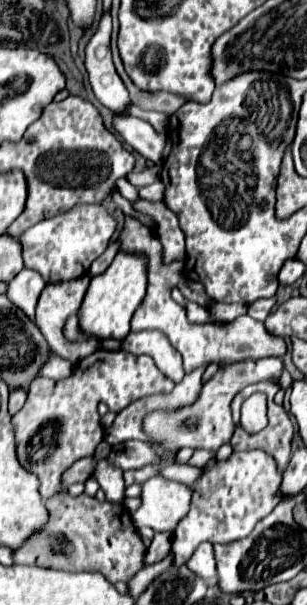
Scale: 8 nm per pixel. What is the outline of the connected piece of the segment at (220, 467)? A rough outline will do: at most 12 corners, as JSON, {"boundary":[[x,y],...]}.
{"boundary":[[232,453],[190,485],[174,565],[244,539],[284,499],[274,457]]}

